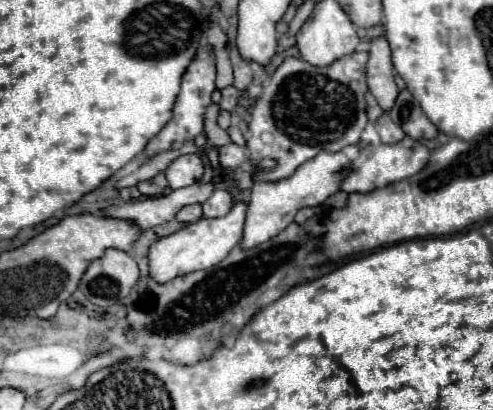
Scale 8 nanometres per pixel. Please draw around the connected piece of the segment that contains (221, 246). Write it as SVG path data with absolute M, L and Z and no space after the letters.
M236 202L232 210L222 218L200 218L194 224L184 226L182 230L158 238L148 248L148 266L150 266L150 278L158 284L166 284L178 276L186 276L196 270L206 270L216 266L226 258L226 254L242 240L242 228L246 220L246 204Z

